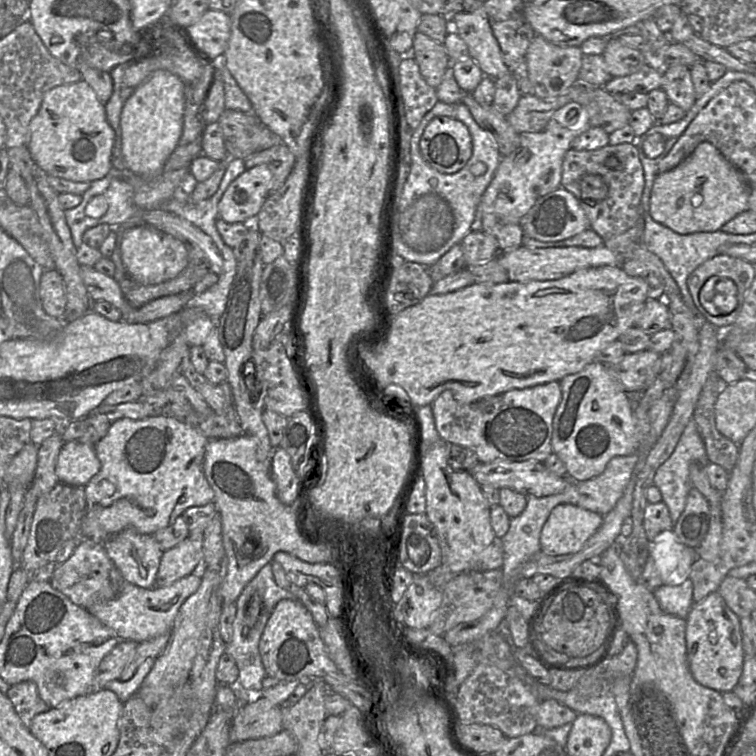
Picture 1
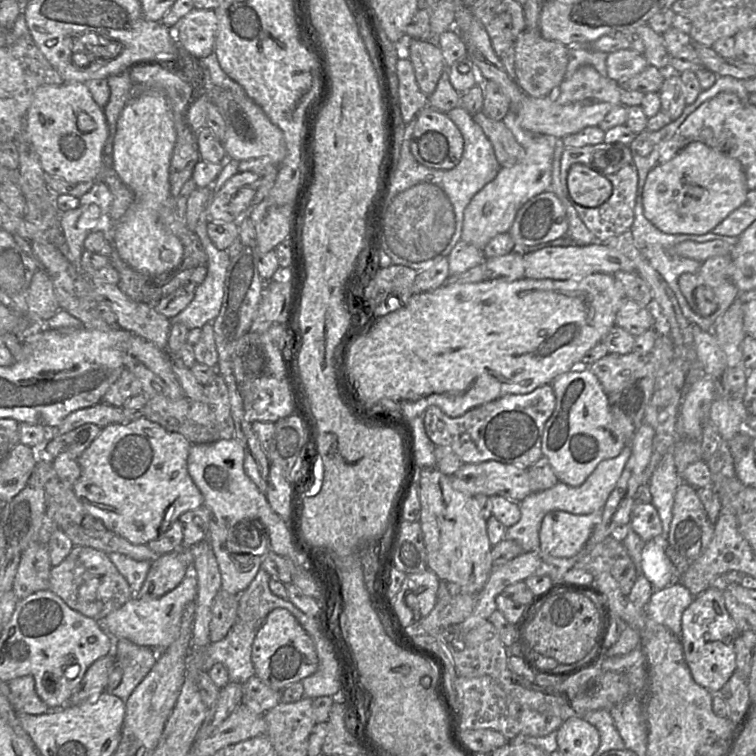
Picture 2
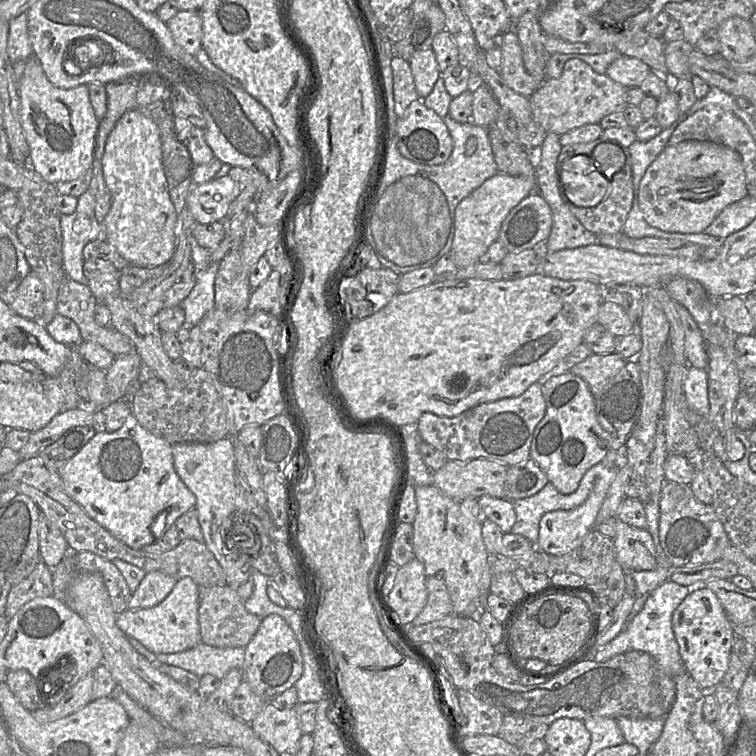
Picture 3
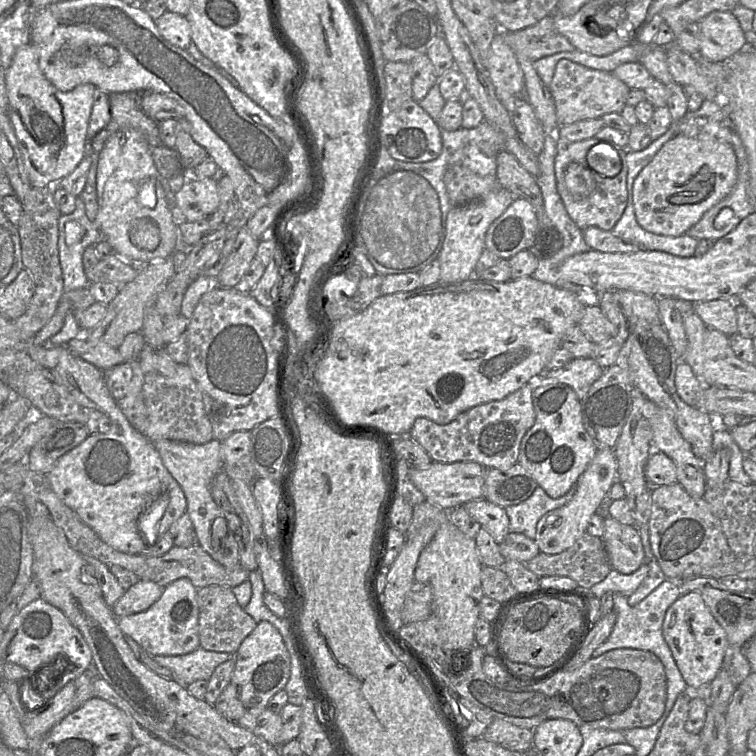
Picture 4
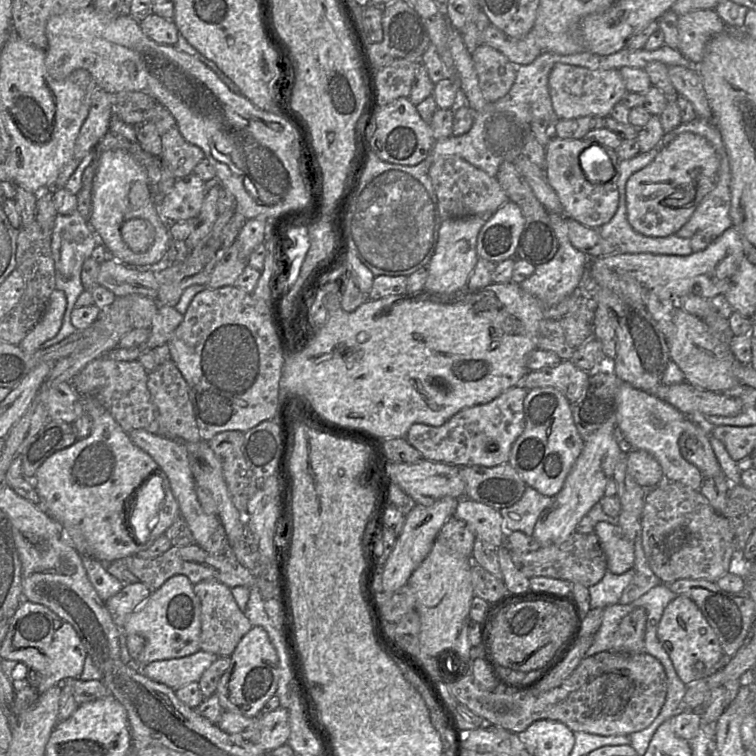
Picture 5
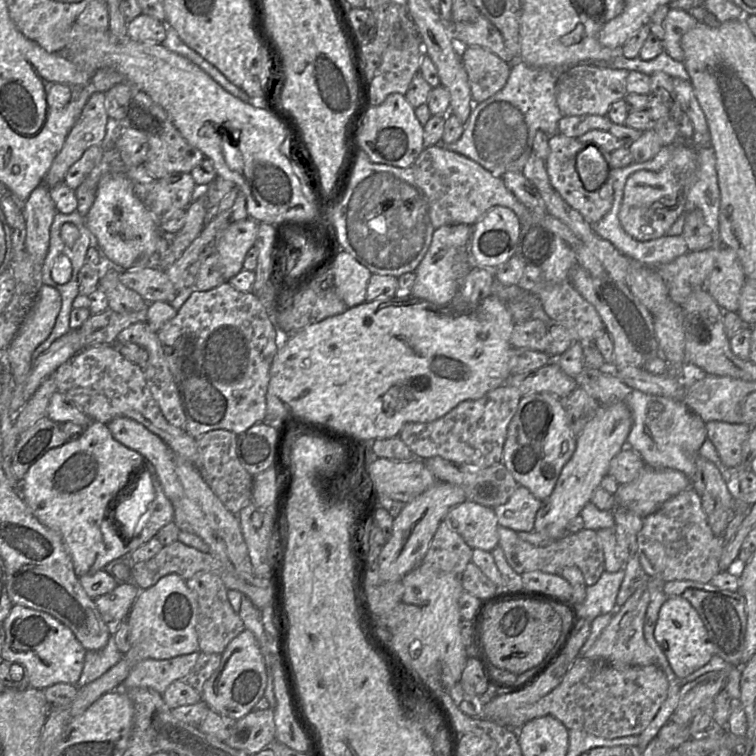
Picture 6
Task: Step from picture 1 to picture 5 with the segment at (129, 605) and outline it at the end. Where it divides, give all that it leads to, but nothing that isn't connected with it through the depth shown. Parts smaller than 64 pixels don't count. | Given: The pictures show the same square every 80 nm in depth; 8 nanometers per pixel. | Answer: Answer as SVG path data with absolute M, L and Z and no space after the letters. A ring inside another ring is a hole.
M184 575L169 578L161 587L152 591L145 602L125 621L122 632L144 639L143 651L132 666L140 669L156 660L182 658L200 650L201 609L191 581Z

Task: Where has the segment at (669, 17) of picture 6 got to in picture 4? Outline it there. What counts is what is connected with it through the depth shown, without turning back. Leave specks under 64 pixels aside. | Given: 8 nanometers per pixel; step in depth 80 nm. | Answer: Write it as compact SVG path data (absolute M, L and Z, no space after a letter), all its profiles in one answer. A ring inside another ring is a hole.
M713 11L697 23L699 57L724 61L749 44L737 18L729 11Z

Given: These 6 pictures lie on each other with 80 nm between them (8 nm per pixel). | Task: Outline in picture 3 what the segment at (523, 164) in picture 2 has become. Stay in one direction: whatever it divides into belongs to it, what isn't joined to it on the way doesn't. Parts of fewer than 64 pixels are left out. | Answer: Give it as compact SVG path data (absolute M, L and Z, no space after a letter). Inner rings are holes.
M497 172L486 180L478 189L459 202L454 212L454 237L449 255L458 269L473 267L487 248L497 240L501 225L510 212L521 200L537 190L536 174L532 176L510 176Z

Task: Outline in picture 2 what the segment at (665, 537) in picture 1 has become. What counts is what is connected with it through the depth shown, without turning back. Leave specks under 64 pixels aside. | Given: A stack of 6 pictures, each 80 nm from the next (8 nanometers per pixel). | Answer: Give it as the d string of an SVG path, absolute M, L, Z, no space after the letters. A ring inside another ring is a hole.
M658 535L645 543L641 555L643 575L648 579L653 587L653 591L665 588L667 586L680 583L680 572L671 562L666 554L667 540L664 535Z

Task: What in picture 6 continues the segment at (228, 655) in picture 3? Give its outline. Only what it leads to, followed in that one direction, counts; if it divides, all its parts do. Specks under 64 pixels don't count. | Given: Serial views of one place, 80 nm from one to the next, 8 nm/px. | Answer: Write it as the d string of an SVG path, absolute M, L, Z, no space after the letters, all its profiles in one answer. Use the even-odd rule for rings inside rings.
M201 652L165 660L145 659L132 668L119 689L148 688L162 694L176 680L182 680L194 667Z

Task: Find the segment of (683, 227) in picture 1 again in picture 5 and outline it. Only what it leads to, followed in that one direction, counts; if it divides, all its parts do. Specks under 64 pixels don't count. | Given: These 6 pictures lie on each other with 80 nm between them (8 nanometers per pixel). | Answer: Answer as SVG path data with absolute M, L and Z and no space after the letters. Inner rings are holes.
M683 132L666 145L643 169L634 173L626 183L627 219L638 233L651 237L675 234L691 217L703 198L712 191L720 165L720 153L701 135Z

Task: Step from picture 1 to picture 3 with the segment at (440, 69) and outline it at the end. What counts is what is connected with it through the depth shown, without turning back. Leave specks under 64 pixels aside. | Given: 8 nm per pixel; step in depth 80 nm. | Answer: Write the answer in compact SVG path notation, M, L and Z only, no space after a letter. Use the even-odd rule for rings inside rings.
M433 50L414 52L408 60L419 99L425 99L442 73Z

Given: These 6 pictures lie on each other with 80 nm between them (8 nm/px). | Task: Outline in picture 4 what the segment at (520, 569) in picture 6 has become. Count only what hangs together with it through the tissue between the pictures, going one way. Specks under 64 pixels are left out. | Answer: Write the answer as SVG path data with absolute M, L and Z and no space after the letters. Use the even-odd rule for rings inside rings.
M584 533L576 542L563 552L558 554L546 554L540 552L532 559L523 562L525 566L539 577L566 576L575 580L578 587L590 589L602 582L612 570L608 553L602 538Z

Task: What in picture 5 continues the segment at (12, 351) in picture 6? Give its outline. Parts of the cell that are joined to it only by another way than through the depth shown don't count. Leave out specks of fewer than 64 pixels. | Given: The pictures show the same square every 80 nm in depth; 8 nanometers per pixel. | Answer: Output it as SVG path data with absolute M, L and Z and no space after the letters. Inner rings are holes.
M54 289L42 318L18 346L26 353L40 349L45 341L53 338L60 330L66 306L65 294L61 290Z

